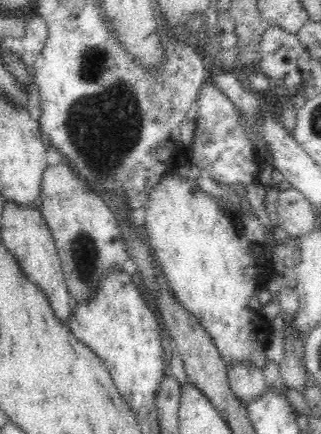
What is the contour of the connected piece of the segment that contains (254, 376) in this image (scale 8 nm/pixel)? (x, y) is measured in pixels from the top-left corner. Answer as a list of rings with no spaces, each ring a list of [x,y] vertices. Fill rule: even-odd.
[[[234,363],[227,367],[227,377],[232,394],[242,404],[248,405],[268,391],[269,386],[266,385],[262,372],[262,368],[254,365],[241,365],[241,363]]]

